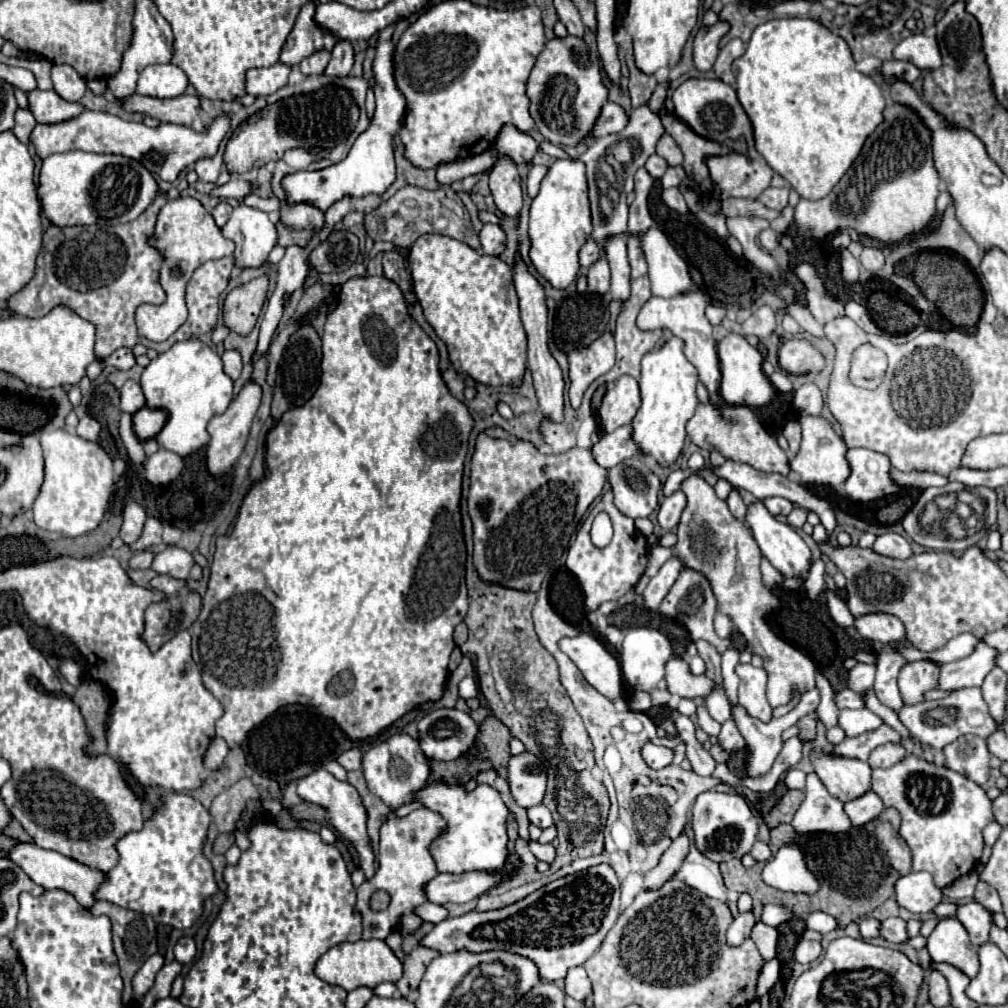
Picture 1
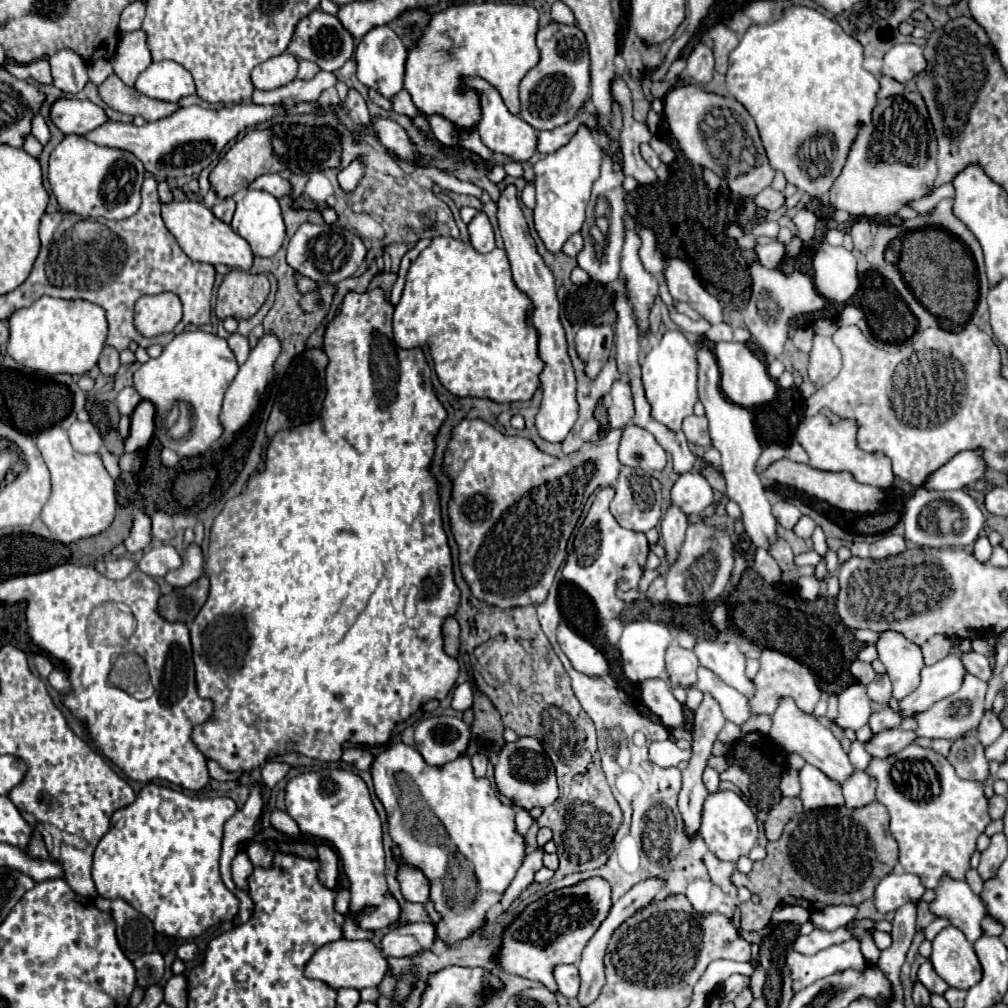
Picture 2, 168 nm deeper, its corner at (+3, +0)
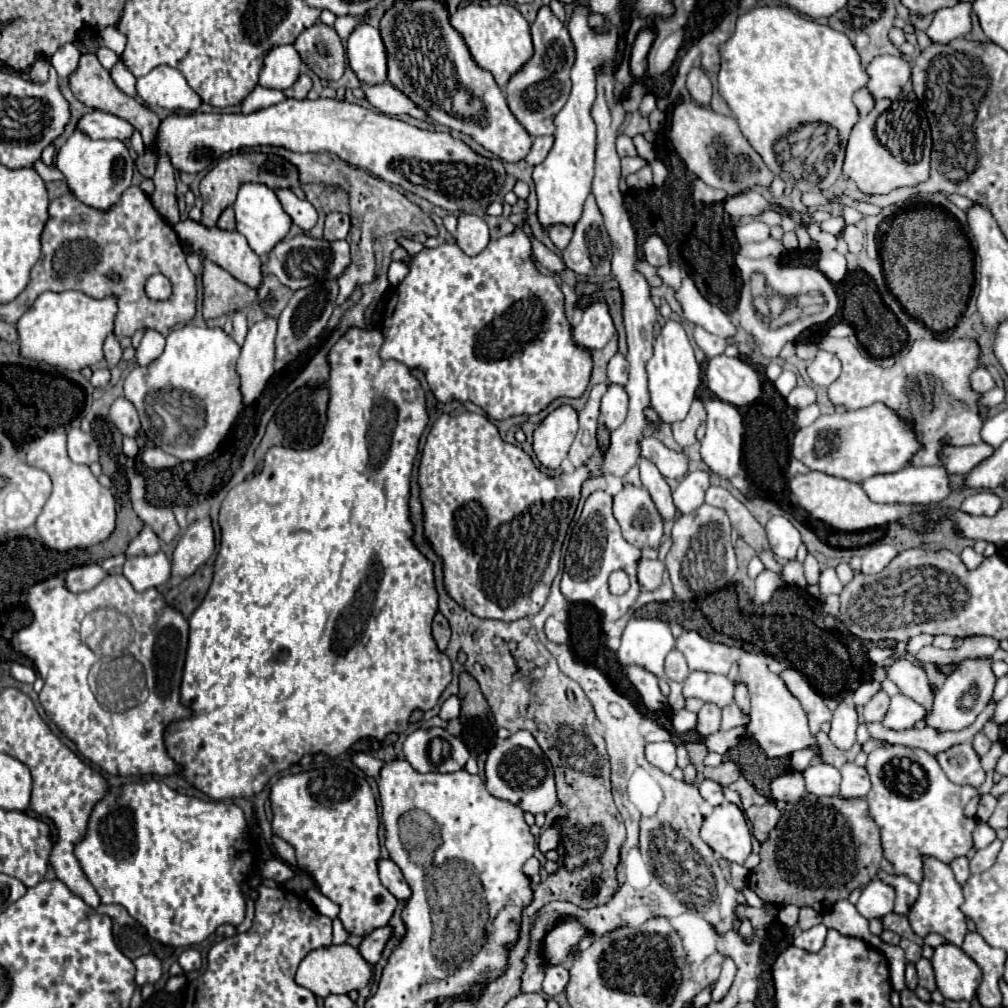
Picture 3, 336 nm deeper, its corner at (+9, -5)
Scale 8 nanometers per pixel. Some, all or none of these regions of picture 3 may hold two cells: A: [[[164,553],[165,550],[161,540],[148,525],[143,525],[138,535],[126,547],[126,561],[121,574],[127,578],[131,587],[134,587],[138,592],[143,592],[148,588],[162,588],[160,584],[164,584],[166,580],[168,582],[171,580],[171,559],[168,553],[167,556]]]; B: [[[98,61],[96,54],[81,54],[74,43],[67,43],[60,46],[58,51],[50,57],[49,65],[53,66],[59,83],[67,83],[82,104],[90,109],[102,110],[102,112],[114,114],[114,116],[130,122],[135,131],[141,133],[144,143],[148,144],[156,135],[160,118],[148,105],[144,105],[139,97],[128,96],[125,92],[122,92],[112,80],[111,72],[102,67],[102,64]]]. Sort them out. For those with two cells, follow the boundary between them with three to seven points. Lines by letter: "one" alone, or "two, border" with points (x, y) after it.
A: two, border (162, 549), (153, 554), (126, 557)
B: two, border (81, 54), (78, 58), (78, 65), (67, 82)

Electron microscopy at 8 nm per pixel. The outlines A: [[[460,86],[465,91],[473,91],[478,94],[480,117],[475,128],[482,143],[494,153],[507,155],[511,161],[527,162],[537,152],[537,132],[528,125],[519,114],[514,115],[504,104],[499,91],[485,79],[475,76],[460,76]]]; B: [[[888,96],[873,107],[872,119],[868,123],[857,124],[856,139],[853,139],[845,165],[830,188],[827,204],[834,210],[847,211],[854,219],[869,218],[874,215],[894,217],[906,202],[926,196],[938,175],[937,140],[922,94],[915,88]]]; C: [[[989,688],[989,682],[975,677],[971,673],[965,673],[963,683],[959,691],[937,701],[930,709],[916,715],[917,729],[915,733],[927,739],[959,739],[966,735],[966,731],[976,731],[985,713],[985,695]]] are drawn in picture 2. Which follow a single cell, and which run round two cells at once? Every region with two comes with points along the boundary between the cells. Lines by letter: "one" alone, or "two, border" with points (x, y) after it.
A: one
B: one
C: one

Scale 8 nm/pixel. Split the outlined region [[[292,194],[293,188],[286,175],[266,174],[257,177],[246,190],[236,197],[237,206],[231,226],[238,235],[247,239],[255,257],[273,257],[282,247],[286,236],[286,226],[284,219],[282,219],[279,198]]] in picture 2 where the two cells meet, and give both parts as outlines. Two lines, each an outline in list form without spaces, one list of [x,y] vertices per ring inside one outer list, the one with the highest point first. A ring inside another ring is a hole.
[[[284,174],[261,175],[261,177],[257,177],[248,187],[268,191],[268,193],[275,195],[277,198],[284,197],[285,195],[291,196],[293,194],[292,185]]]
[[[247,187],[236,197],[236,200],[237,206],[231,221],[232,229],[247,239],[255,257],[273,257],[282,247],[282,242],[286,236],[286,226],[284,219],[282,219],[279,198],[268,193],[268,191]]]

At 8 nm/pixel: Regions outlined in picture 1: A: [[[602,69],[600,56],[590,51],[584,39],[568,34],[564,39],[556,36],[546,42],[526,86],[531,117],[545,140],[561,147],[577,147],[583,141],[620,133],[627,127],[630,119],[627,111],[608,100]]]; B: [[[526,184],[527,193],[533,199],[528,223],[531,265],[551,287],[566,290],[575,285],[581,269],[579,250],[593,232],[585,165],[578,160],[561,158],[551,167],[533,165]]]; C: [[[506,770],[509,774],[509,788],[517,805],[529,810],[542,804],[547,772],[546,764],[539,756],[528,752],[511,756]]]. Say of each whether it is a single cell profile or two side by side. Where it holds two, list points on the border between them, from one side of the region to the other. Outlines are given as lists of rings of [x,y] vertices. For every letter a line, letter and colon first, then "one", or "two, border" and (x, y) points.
A: two, border (608, 100), (600, 108), (600, 114), (592, 130), (594, 137)
B: two, border (548, 167), (540, 183), (533, 199)
C: one

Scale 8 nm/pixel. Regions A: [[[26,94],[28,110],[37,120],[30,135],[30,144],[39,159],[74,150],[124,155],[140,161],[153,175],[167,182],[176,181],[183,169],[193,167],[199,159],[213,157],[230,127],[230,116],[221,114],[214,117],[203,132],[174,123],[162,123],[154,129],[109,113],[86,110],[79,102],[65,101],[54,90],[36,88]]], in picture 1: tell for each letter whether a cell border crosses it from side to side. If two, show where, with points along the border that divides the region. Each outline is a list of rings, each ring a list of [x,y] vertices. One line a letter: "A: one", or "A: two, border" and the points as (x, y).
A: two, border (85, 110), (59, 122), (37, 123)

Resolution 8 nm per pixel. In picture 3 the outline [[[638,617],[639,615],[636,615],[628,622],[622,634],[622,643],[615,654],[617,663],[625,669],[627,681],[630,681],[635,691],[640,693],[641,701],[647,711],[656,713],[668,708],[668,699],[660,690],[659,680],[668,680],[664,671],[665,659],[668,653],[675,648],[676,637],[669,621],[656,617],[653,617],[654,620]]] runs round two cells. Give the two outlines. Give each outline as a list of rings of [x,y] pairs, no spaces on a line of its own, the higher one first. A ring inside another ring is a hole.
[[[639,615],[631,618],[622,634],[622,643],[615,652],[617,663],[620,663],[623,669],[631,665],[641,666],[645,668],[659,680],[667,681],[665,676],[665,659],[668,653],[675,648],[674,632],[672,624],[665,621],[663,618],[653,617],[654,620],[646,620],[646,618],[638,618]]]
[[[637,665],[625,668],[625,674],[627,681],[630,681],[635,691],[640,693],[641,701],[649,713],[660,712],[668,708],[668,699],[660,690],[657,676]]]

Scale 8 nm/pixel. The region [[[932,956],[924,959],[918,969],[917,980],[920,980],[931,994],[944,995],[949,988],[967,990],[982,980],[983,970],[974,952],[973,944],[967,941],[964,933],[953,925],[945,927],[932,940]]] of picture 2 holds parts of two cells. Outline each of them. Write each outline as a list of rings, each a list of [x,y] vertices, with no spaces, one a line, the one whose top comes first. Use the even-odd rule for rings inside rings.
[[[949,925],[943,931],[940,931],[931,943],[933,951],[929,961],[932,963],[936,973],[948,983],[949,988],[967,990],[982,980],[983,970],[974,952],[973,944],[967,941],[966,936],[964,936],[960,929]]]
[[[924,959],[924,962],[920,965],[916,976],[917,980],[920,980],[931,994],[943,996],[944,993],[948,992],[948,983],[946,983],[938,973],[936,973],[936,970],[929,959]]]

